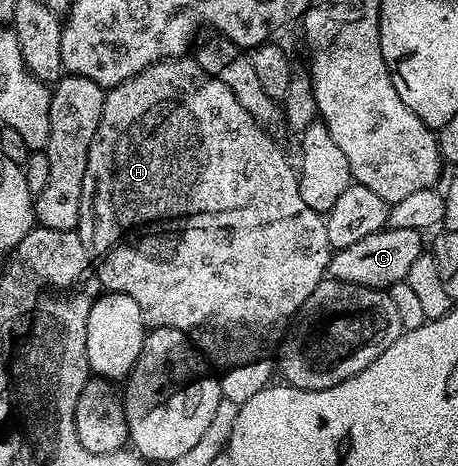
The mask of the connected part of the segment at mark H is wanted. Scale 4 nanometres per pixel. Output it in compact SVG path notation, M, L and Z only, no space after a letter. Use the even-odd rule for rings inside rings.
M194 58L164 59L106 92L101 121L89 145L85 181L81 189L81 213L77 230L100 284L107 291L133 297L133 301L137 301L137 306L141 308L144 324L148 328L168 327L185 333L218 379L220 396L238 404L249 401L249 397L261 393L261 389L272 382L271 370L274 372L277 367L277 348L289 324L305 305L309 293L313 293L313 289L317 289L317 285L328 274L333 254L326 218L301 201L296 168L292 160L290 163L283 156L282 149L275 144L273 136L267 135L267 131L264 124L245 113L244 106L237 101L237 97L233 97L229 85L209 77L209 73L197 66Z

